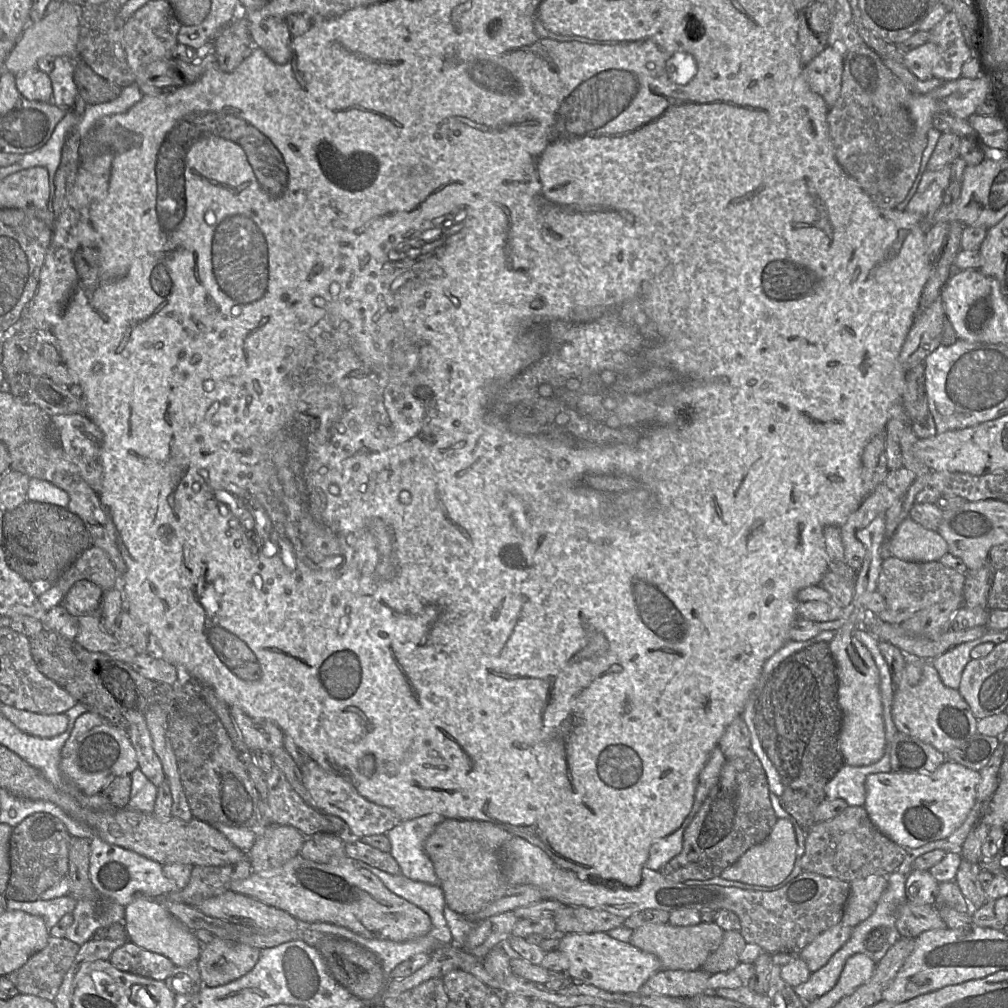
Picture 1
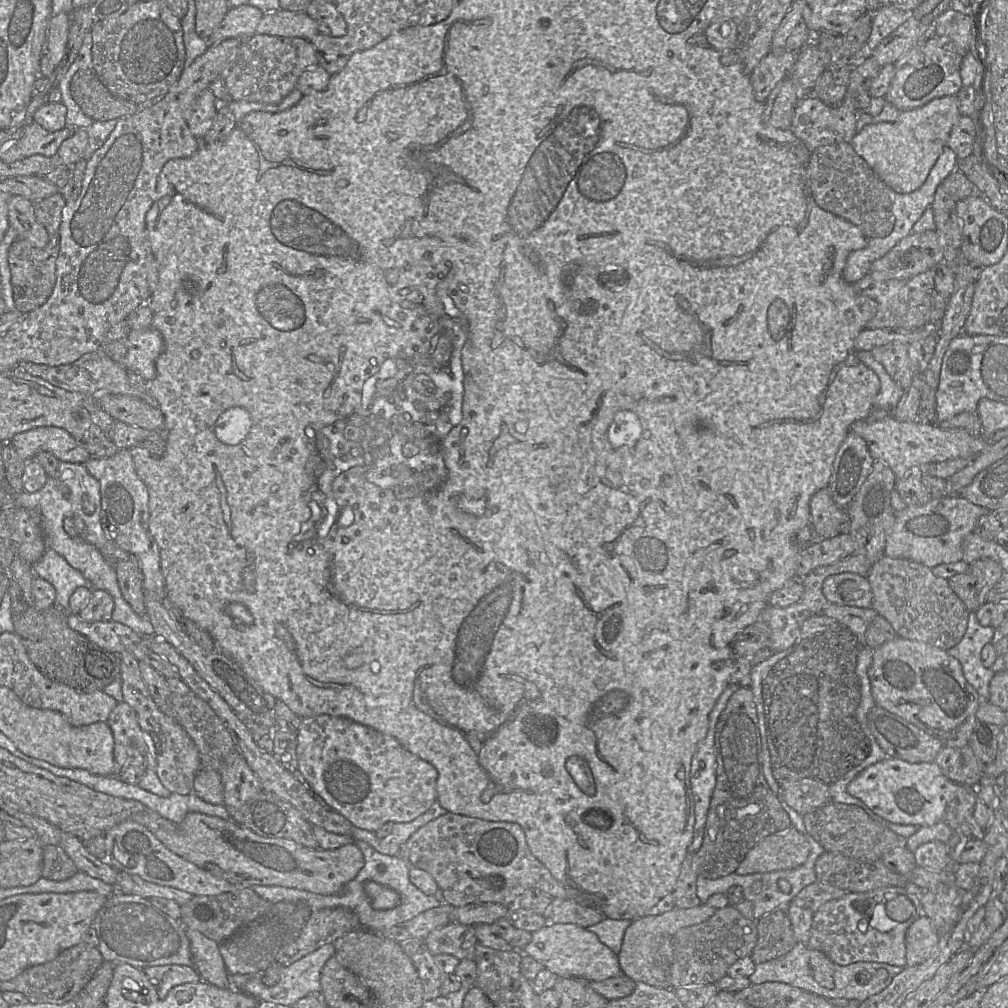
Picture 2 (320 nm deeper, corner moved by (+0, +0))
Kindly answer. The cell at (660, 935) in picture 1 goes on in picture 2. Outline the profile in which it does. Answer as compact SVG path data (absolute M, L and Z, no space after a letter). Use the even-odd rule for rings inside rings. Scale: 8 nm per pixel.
M701 904L695 908L674 908L663 914L648 915L633 920L624 933L618 954L621 972L635 982L670 989L669 970L673 962L672 938L680 929L706 921L716 910L718 909Z

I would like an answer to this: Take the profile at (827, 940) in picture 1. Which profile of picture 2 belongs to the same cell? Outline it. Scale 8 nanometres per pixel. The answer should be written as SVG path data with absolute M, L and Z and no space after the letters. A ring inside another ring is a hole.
M890 886L870 892L848 892L843 897L823 904L814 913L809 948L823 952L831 961L839 965L855 962L879 962L905 968L906 934L910 926L925 916L921 905L921 892L911 886Z

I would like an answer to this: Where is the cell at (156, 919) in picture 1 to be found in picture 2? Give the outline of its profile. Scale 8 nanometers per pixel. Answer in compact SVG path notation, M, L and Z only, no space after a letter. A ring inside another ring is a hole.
M186 928L190 941L193 967L201 980L222 989L229 987L229 973L219 951L219 943L204 936L195 929Z

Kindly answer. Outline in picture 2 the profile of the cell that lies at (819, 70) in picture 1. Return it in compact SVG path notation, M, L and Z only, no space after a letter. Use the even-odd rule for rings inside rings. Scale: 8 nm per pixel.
M810 94L797 103L789 129L812 152L823 145L836 142L850 143L856 134L858 115L859 111L855 107L855 101L847 96L840 105L831 107L823 103L814 94Z

